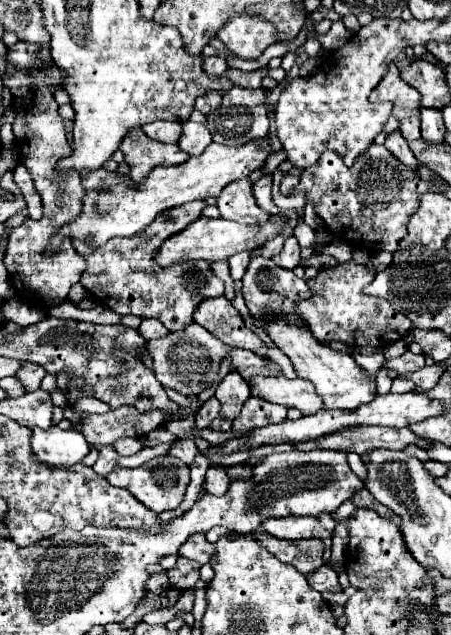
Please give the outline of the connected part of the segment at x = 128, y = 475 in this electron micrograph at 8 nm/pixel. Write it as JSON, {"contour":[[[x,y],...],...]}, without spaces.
{"contour":[[[154,467],[154,469],[114,469],[106,477],[114,487],[128,489],[150,511],[162,513],[176,509],[190,483],[190,469],[182,467]]]}

